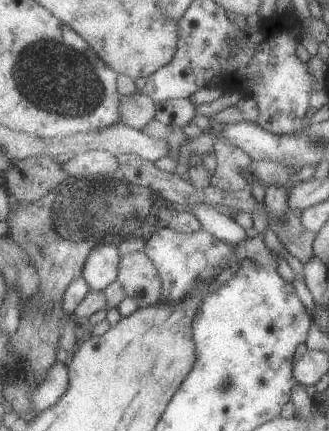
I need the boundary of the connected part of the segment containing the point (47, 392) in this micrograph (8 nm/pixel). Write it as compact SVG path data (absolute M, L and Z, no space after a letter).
M60 361L50 372L48 378L42 382L38 392L32 396L34 406L39 413L58 406L71 385L69 362Z

